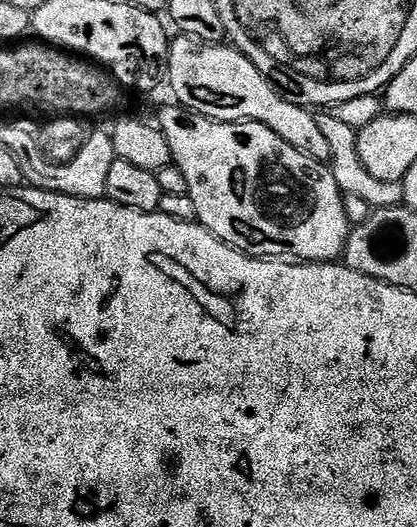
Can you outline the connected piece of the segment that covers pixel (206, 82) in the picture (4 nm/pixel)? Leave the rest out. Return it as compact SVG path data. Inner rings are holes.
M185 36L175 37L170 44L168 86L174 89L175 96L179 98L175 99L193 113L202 114L216 122L259 122L272 128L272 132L276 132L280 140L292 144L292 148L312 156L317 162L329 163L328 139L325 138L324 132L320 132L314 114L307 107L297 106L282 97L278 87L270 79L265 78L240 51L235 50L233 45L203 44Z

